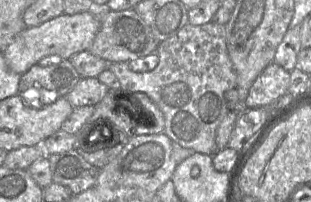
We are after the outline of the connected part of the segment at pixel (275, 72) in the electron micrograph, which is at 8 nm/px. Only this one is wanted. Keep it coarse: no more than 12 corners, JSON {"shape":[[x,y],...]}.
{"shape":[[270,63],[245,105],[264,107],[288,92],[290,71]]}

